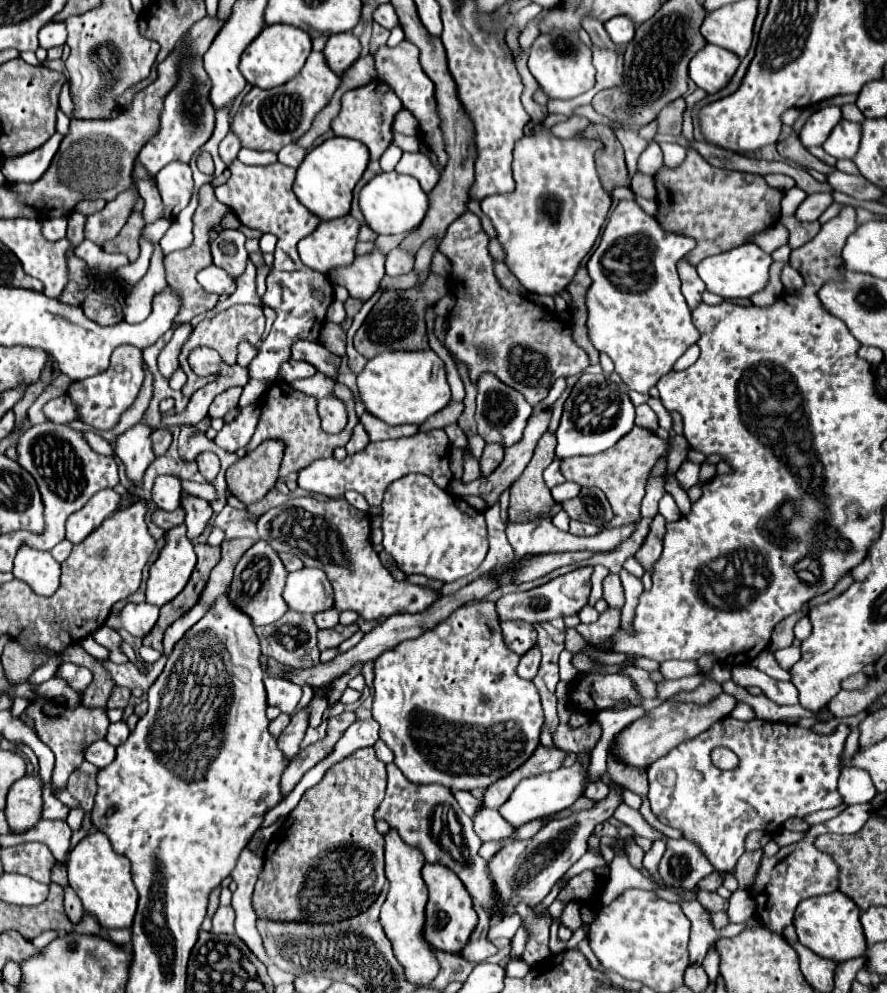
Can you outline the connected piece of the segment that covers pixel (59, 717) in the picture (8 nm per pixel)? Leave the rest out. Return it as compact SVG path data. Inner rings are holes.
M47 699L33 701L27 707L27 713L35 723L39 739L55 753L55 769L53 769L53 775L51 775L51 793L57 795L59 789L67 787L69 775L83 761L85 749L91 743L105 739L105 733L107 733L107 727L109 727L107 713L99 711L99 709L85 709L81 705L75 711L71 711L65 705L57 705L55 701L47 701Z

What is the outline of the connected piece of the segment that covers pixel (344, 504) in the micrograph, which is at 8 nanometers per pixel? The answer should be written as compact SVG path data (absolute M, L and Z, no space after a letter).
M313 497L289 499L287 503L277 505L261 515L257 521L257 531L259 539L267 541L277 553L299 555L305 567L325 571L335 589L337 611L353 609L365 619L377 619L391 613L423 611L427 603L439 599L439 593L433 589L393 579L371 547L369 515L357 511L345 497L327 501L317 501Z

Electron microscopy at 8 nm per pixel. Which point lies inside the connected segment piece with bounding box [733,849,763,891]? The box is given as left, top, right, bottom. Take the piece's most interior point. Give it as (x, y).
(745, 870)

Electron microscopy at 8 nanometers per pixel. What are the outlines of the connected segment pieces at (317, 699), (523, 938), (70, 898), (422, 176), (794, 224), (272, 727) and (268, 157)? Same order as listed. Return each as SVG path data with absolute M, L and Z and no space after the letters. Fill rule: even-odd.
M312 686L314 697L309 704L309 726L316 728L322 721L324 711L328 706L328 699L319 687Z
M520 927L514 937L512 938L512 949L509 955L505 955L503 959L501 959L501 963L499 965L503 968L507 967L507 963L511 961L512 958L517 958L521 955L521 953L525 949L525 943L527 942L527 931Z
M65 887L65 911L67 911L67 915L73 923L77 923L85 915L85 911L81 907L81 901L77 899L75 891L71 891L71 887Z
M421 151L417 153L403 153L401 161L395 167L397 173L405 173L405 175L413 175L425 193L429 193L437 181L439 181L439 171L433 167L433 163L429 161L427 155L423 155Z
M793 215L791 217L781 217L779 223L789 231L789 247L797 249L803 243L811 241L811 237L815 237L821 229L819 221L811 221L811 223L801 223L797 221Z
M281 713L277 719L273 719L271 723L269 723L269 733L271 733L271 737L279 737L281 735L281 731L287 727L287 723L289 723L289 715L285 715L285 713Z
M241 148L237 158L247 165L268 165L278 161L276 153L258 152L247 148Z

